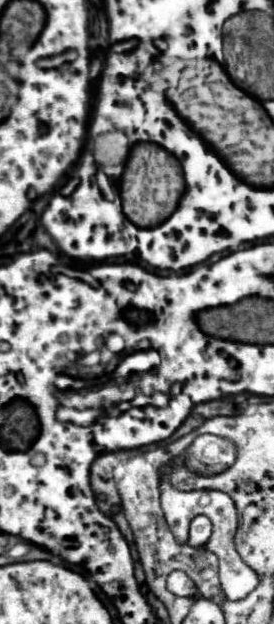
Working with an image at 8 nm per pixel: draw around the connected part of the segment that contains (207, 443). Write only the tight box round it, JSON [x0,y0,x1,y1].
[184,435,236,475]

